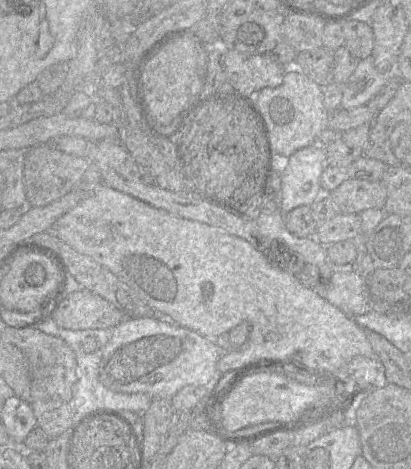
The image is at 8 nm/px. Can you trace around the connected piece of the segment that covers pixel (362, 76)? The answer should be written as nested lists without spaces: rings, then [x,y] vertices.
[[[369,56],[360,59],[353,74],[344,83],[341,108],[352,109],[366,105],[388,82],[392,74],[381,73]]]

